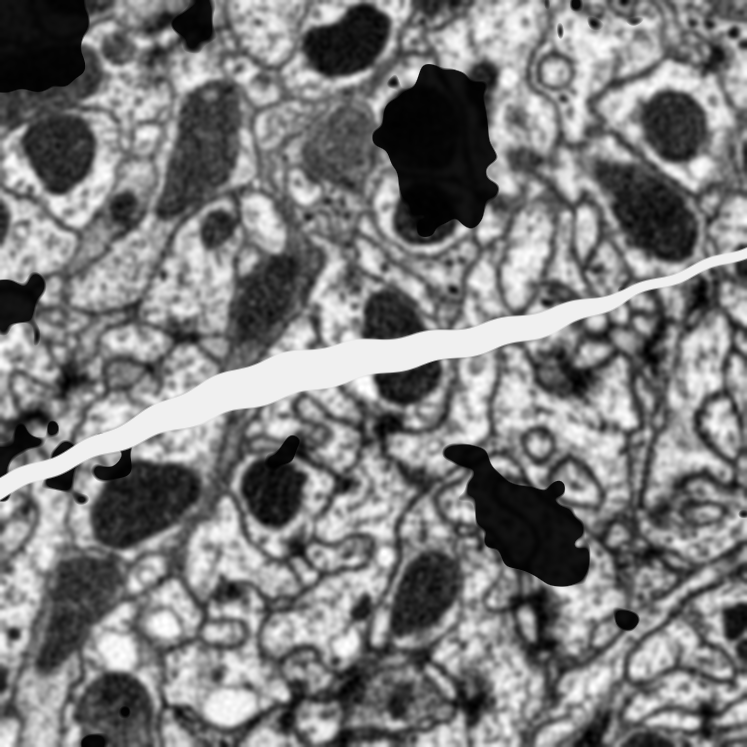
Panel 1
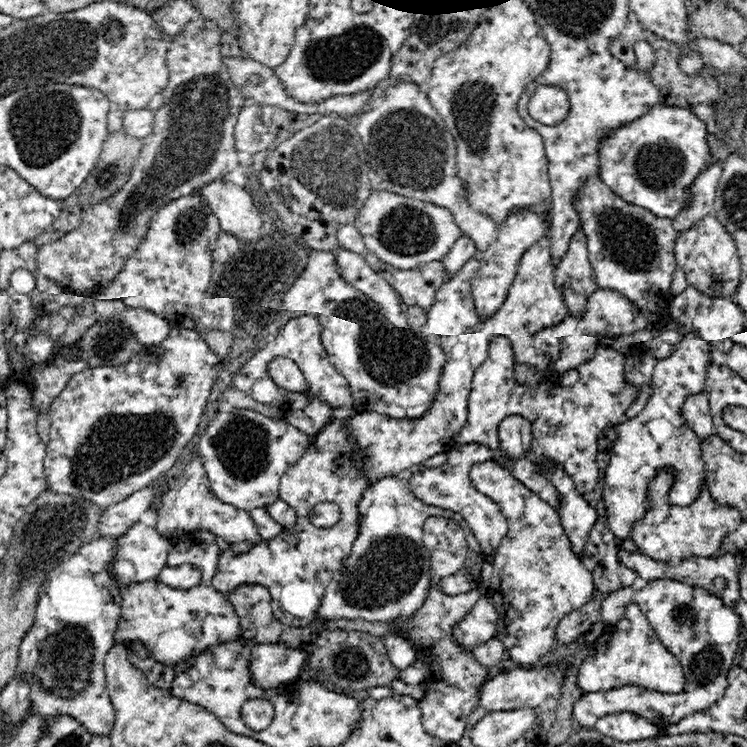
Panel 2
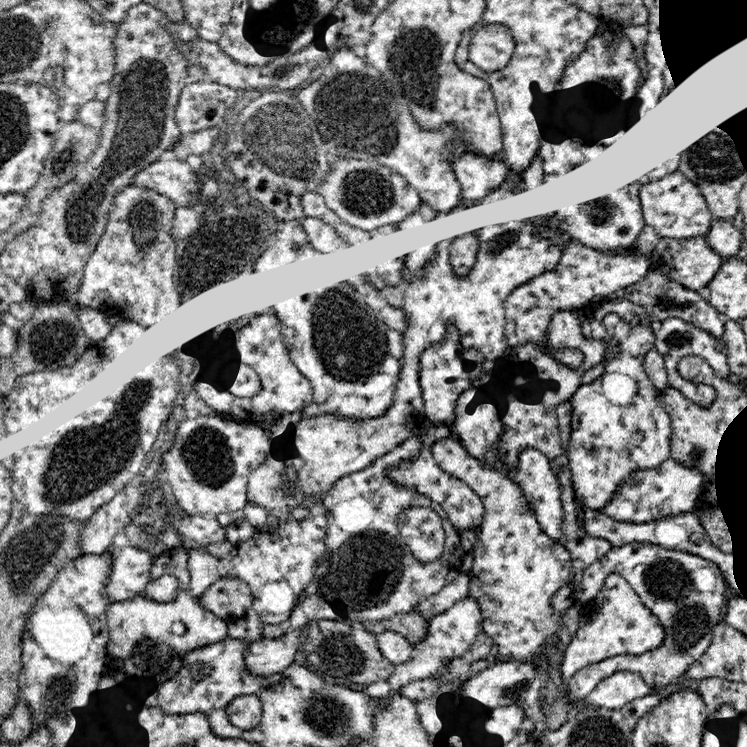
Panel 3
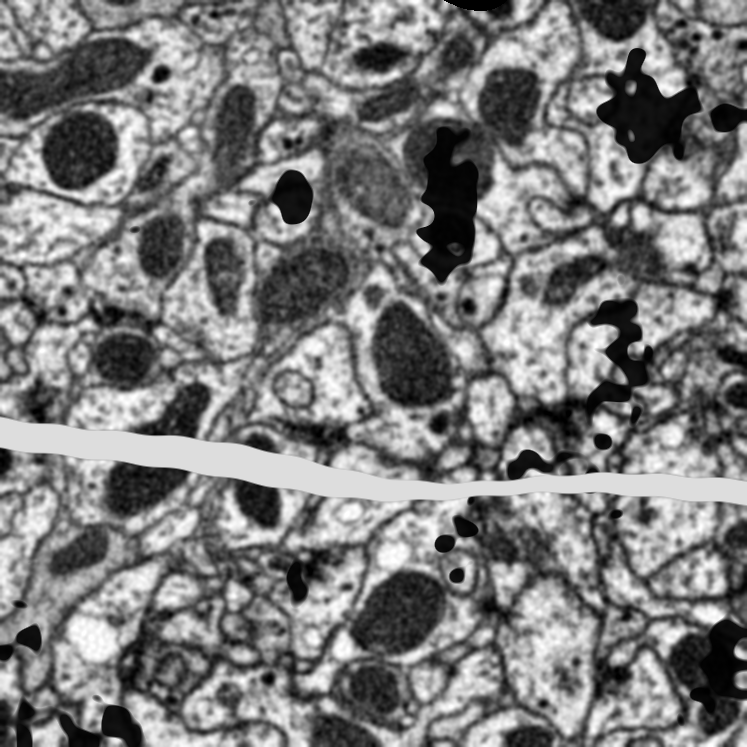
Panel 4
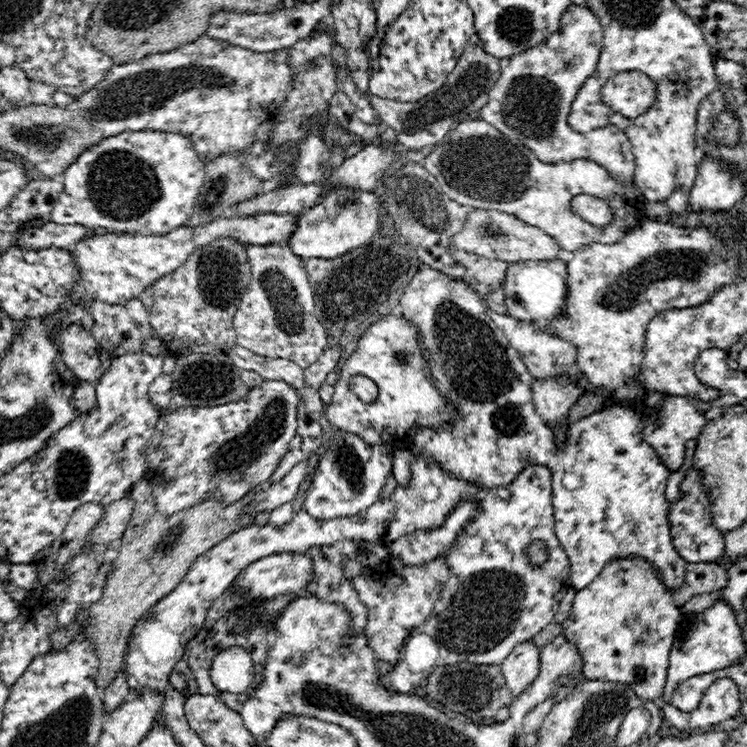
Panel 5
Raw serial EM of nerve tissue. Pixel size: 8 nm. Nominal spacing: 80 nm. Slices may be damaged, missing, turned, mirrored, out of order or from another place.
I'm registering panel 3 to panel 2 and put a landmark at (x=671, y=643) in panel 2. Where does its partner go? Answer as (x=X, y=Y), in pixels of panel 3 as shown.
(x=655, y=602)

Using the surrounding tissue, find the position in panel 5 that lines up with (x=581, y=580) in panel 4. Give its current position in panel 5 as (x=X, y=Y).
(x=658, y=538)

